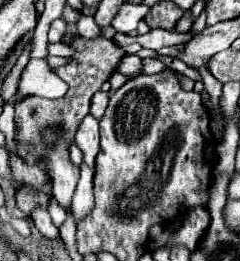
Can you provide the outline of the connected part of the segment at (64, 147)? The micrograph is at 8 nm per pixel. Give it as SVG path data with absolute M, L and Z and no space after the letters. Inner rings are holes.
M78 37L72 47L76 49L74 61L58 67L56 73L60 79L64 79L70 89L62 99L42 99L42 97L30 97L30 99L22 99L22 103L18 103L16 107L16 155L22 161L36 161L36 163L44 163L44 169L50 175L50 181L54 187L76 187L78 177L80 177L80 169L76 165L72 165L70 161L70 145L74 143L74 133L78 129L78 125L82 123L82 119L88 115L90 111L90 99L92 95L100 89L100 85L104 81L110 79L110 75L116 71L124 51L118 49L118 45L110 39L104 37L96 37L96 39L84 39ZM46 127L52 127L58 131L58 141L54 145L46 145L42 141L42 131Z

